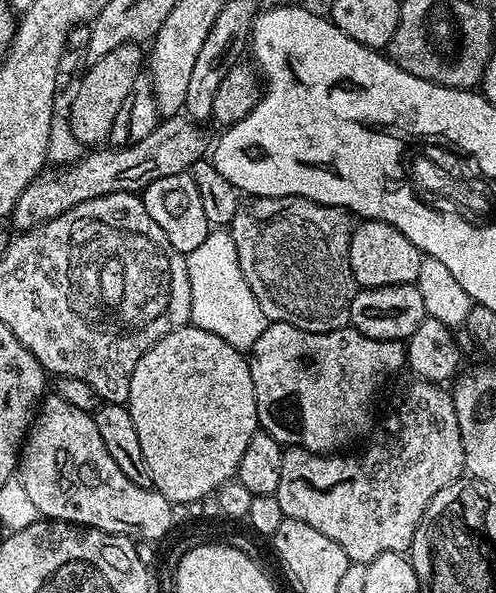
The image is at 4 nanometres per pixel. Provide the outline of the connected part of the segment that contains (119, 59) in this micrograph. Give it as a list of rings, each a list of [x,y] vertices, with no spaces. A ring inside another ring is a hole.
[[[122,44],[116,50],[104,54],[104,58],[93,61],[89,65],[90,69],[83,74],[68,114],[72,134],[83,146],[98,146],[109,141],[112,122],[116,122],[116,114],[120,111],[124,98],[128,98],[132,82],[143,75],[144,52],[140,49],[138,44]]]

